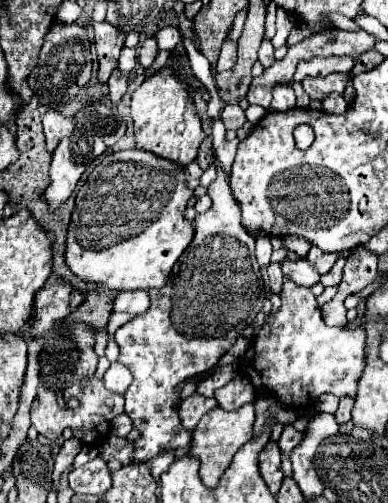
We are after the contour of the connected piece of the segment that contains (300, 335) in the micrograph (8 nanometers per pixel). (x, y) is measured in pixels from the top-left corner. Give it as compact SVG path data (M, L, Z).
M283 278L283 290L281 290L281 306L275 312L269 312L265 318L265 324L261 332L255 336L255 340L249 344L245 358L239 366L239 372L249 376L253 382L253 388L257 394L267 394L277 400L281 408L311 408L321 394L335 394L339 398L343 396L357 396L357 382L361 378L361 372L365 368L367 360L367 332L363 328L329 328L325 324L321 310L317 306L317 298L311 294L309 288L297 286L291 278Z

